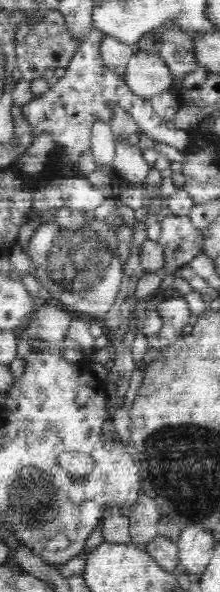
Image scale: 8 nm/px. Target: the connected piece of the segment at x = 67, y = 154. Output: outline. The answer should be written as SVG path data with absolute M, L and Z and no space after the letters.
M93 29L91 35L85 37L79 49L73 53L73 59L67 65L65 75L54 80L47 93L41 97L34 97L22 107L25 123L29 125L35 139L41 133L49 133L55 143L51 157L56 154L64 163L67 161L78 163L81 153L91 148L91 127L95 119L110 124L113 111L120 107L135 120L139 129L149 139L165 143L182 152L189 149L191 136L187 134L187 131L170 126L157 116L150 100L135 95L122 76L112 75L112 71L104 64L100 52L103 37L105 37L103 32Z

